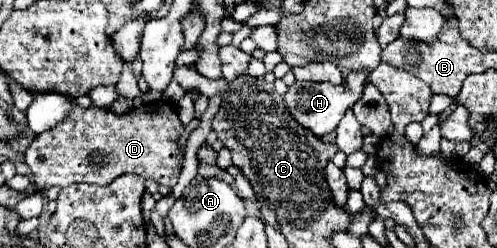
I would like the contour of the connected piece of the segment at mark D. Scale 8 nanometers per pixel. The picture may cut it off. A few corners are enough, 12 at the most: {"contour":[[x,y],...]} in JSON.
{"contour":[[175,105],[75,107],[33,139],[37,189],[125,173],[171,189]]}

